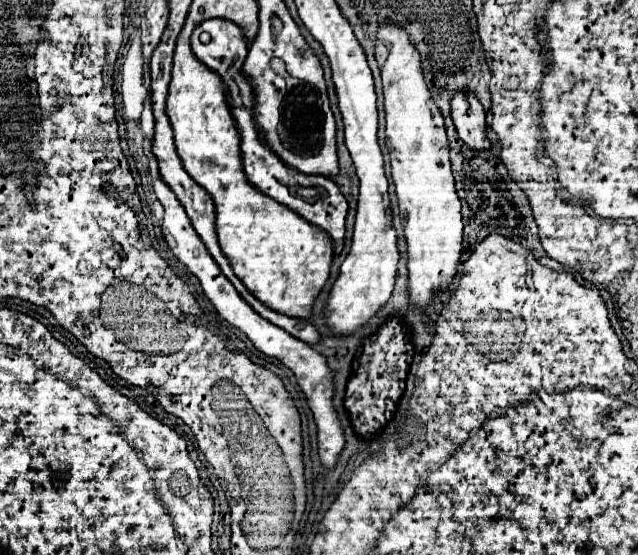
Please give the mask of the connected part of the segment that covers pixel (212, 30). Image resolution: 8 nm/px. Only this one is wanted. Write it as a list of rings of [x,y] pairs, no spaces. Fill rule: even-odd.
[[[208,19],[200,23],[192,33],[194,55],[212,71],[216,71],[224,81],[238,81],[242,75],[242,63],[248,55],[248,45],[250,43],[242,27],[228,19]],[[202,31],[208,31],[212,35],[212,41],[208,45],[198,41],[198,35]]]

